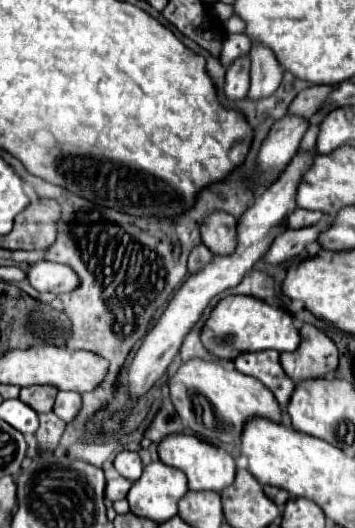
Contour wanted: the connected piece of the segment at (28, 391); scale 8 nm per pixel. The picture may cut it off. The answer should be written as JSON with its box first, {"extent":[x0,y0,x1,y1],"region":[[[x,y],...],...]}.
{"extent":[20,386,58,414],"region":[[[26,386],[20,390],[20,400],[34,408],[38,414],[50,412],[58,390],[54,386]]]}

